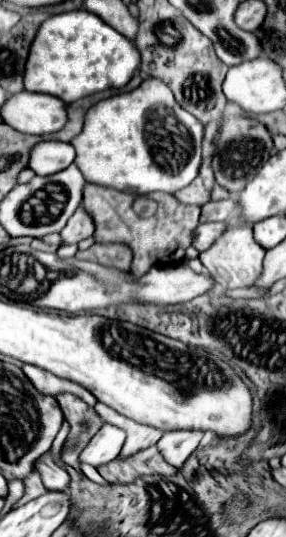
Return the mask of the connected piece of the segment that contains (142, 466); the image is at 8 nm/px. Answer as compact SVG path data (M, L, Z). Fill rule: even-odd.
M156 445L142 449L130 457L120 457L110 461L108 465L102 465L100 475L108 483L132 483L136 477L146 473L158 473L158 475L174 475L178 469L172 467L158 451Z

